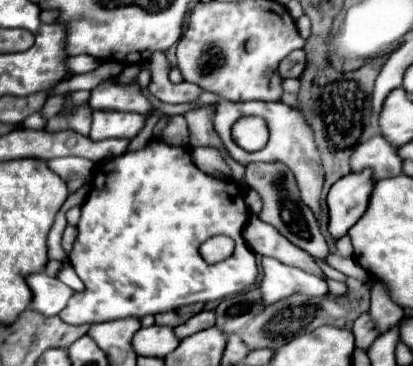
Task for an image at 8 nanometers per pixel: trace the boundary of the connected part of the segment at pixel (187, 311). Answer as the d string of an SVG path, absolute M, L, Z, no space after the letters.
M204 302L188 304L188 306L182 306L182 308L170 310L170 312L156 314L156 324L160 324L160 326L168 326L168 324L172 324L172 328L174 328L174 324L180 326L182 322L190 320L194 314L198 314L198 312L202 312L202 310L204 310Z

